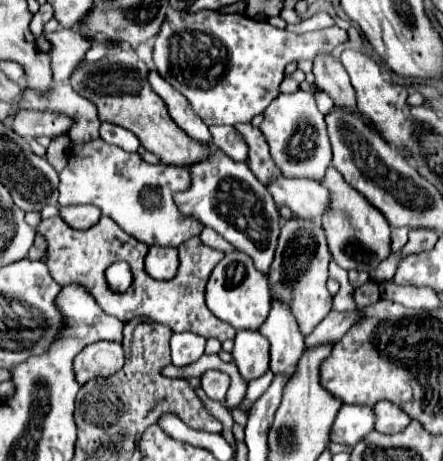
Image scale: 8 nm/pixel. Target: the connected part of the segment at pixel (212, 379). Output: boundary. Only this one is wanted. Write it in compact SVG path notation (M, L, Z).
M206 370L200 376L200 380L202 380L202 390L210 400L218 400L218 402L226 400L226 392L230 388L230 376L226 372Z

